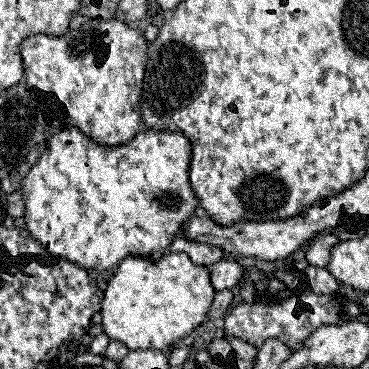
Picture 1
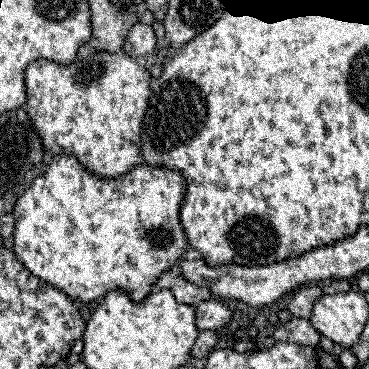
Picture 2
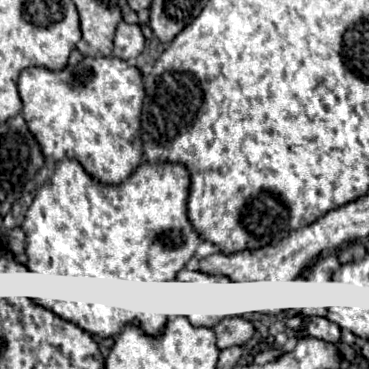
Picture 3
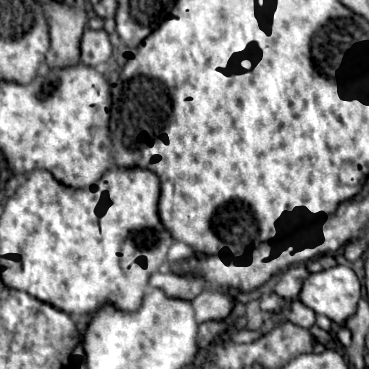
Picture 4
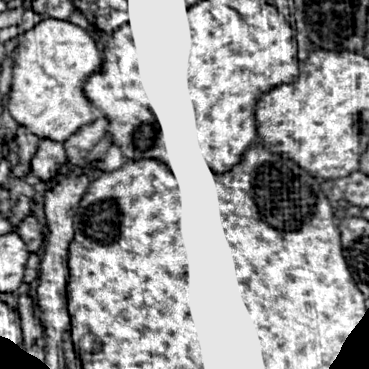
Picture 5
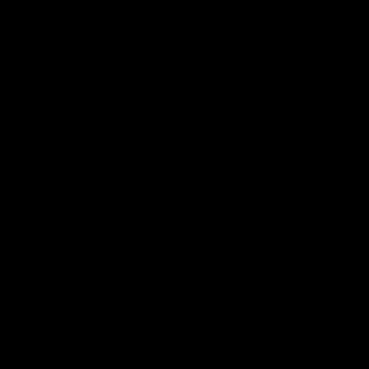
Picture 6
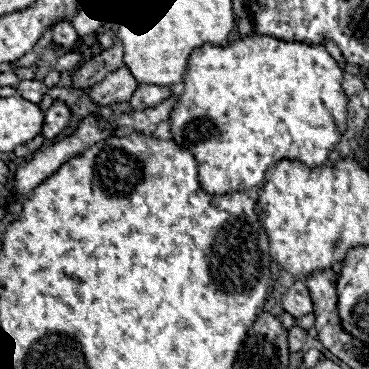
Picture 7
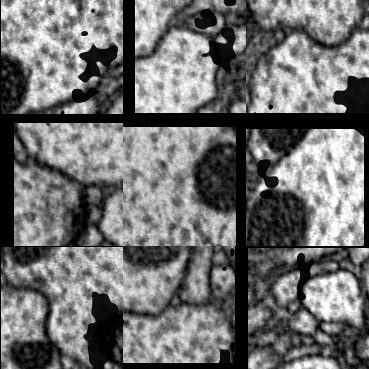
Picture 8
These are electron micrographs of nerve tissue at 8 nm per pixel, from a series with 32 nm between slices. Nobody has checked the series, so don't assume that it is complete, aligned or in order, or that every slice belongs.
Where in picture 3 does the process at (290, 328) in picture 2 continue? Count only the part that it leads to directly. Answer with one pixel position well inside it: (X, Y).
(319, 326)

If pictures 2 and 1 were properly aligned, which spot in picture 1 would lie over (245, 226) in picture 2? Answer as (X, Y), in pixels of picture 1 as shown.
(253, 181)

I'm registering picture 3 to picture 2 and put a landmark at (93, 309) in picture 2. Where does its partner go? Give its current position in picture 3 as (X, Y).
(109, 342)

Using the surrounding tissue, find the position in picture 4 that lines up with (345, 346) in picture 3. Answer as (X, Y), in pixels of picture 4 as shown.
(320, 330)

